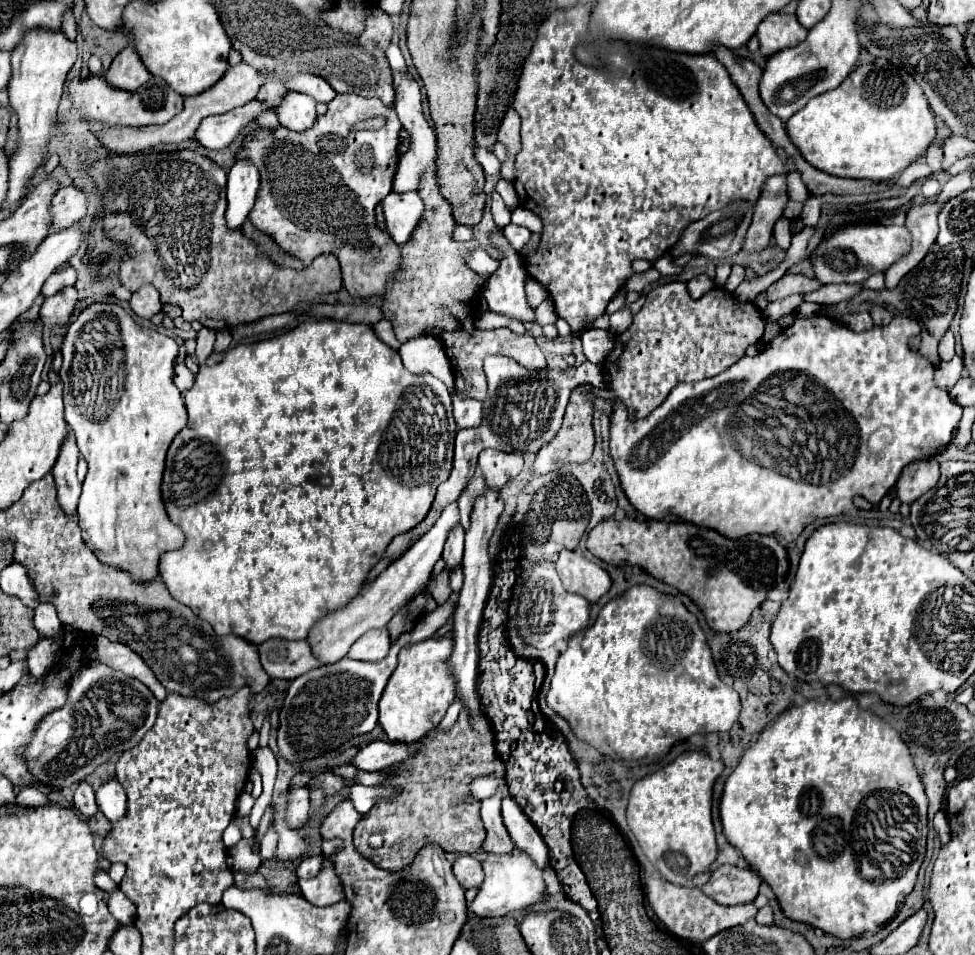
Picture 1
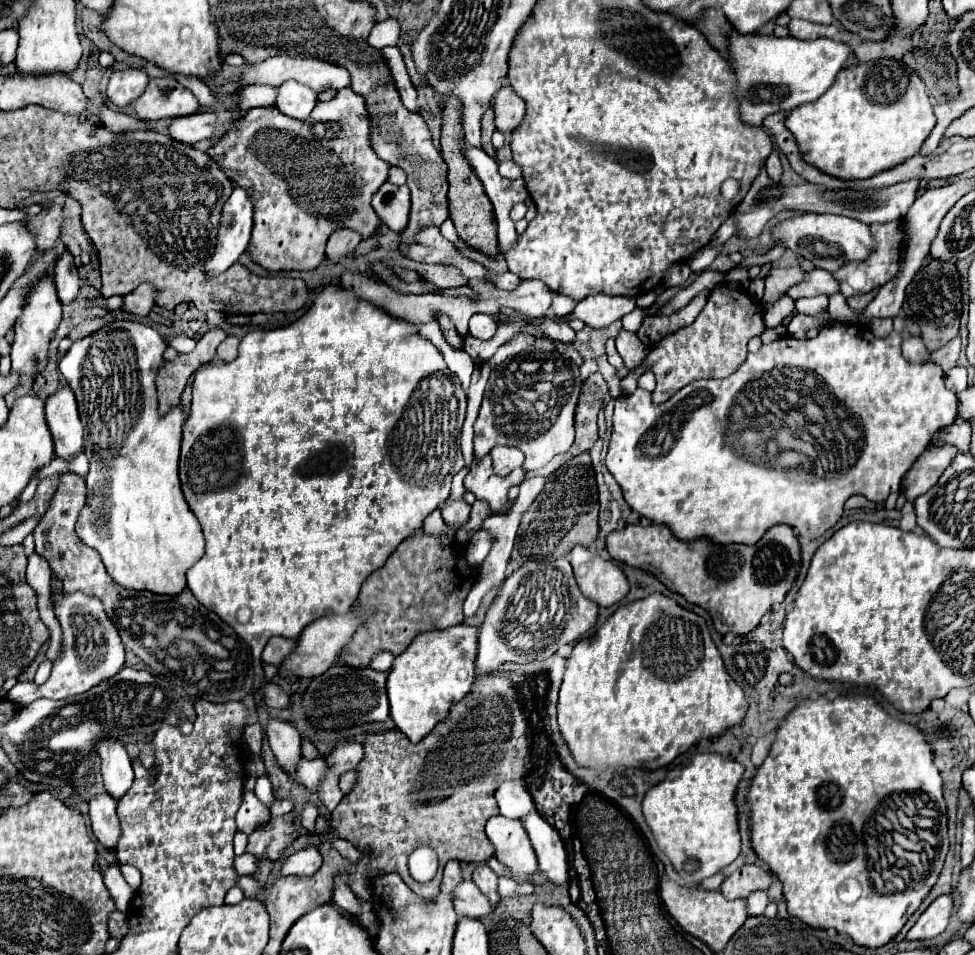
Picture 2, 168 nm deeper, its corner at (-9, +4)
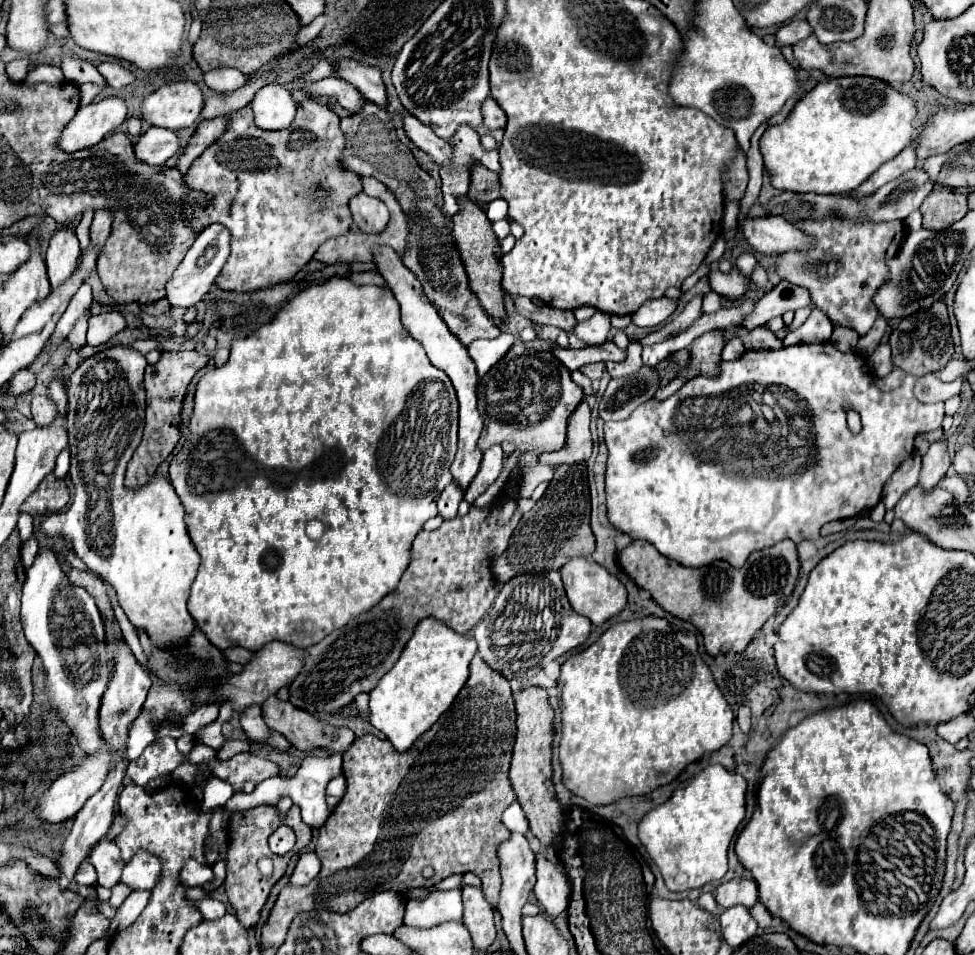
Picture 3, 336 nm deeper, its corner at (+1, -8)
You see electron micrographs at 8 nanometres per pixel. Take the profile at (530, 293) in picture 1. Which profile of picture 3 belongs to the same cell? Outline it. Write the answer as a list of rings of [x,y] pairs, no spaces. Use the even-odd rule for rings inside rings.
[[[363,271],[363,273],[353,273],[349,275],[349,279],[355,285],[385,285],[385,281],[381,279],[381,275],[377,271]]]

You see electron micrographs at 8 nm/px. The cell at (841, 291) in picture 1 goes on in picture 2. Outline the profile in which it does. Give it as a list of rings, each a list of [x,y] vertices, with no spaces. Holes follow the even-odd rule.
[[[813,269],[807,273],[807,277],[793,285],[787,295],[793,297],[793,299],[801,299],[801,297],[815,297],[815,295],[833,295],[839,291],[839,281],[827,273],[827,271],[819,271],[819,269]]]

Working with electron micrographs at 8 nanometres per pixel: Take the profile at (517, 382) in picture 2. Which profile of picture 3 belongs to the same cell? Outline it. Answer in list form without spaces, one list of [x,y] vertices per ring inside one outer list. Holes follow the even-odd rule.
[[[515,343],[505,357],[493,365],[477,387],[479,411],[485,421],[485,431],[479,437],[479,449],[511,441],[517,449],[529,445],[531,453],[521,455],[517,467],[525,475],[543,453],[557,451],[565,445],[567,419],[583,399],[583,391],[573,383],[569,369],[549,351],[537,351],[527,343]]]

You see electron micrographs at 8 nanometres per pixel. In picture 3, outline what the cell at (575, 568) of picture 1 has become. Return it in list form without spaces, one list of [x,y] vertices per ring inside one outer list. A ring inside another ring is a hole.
[[[573,557],[561,567],[559,573],[563,577],[563,585],[565,585],[565,591],[567,591],[571,607],[579,615],[587,617],[593,625],[605,623],[613,615],[623,611],[623,607],[627,605],[627,589],[625,589],[625,585],[615,575],[611,575],[603,565],[595,563],[593,559]]]

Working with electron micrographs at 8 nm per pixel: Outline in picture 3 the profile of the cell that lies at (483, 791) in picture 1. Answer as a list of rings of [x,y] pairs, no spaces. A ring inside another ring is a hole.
[[[517,801],[511,807],[505,809],[505,813],[503,813],[503,825],[511,833],[527,833],[529,823],[527,823],[527,819],[523,815],[523,809],[521,809],[521,805]]]

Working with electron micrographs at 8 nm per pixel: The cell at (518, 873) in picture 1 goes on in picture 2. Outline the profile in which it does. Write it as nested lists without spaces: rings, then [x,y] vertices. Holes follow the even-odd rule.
[[[465,881],[455,889],[455,909],[463,917],[483,917],[493,911],[491,901],[479,891],[473,881]]]

